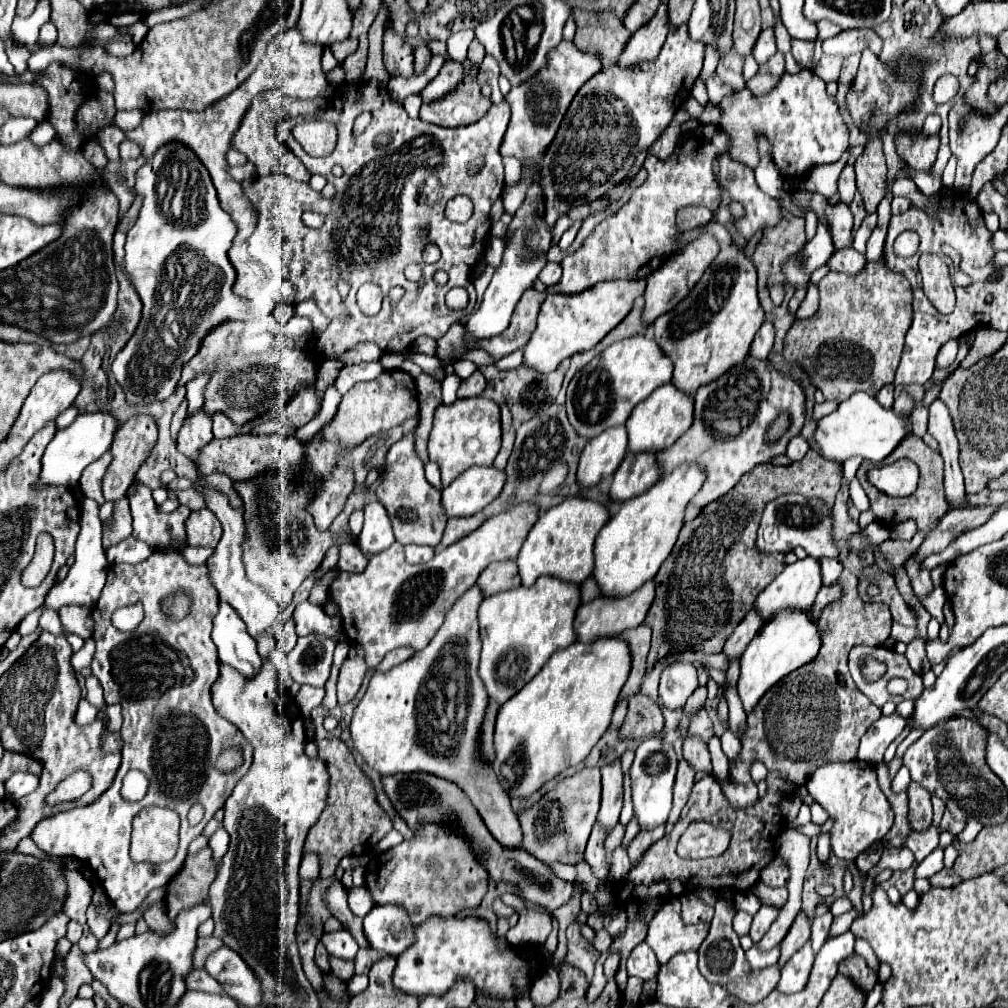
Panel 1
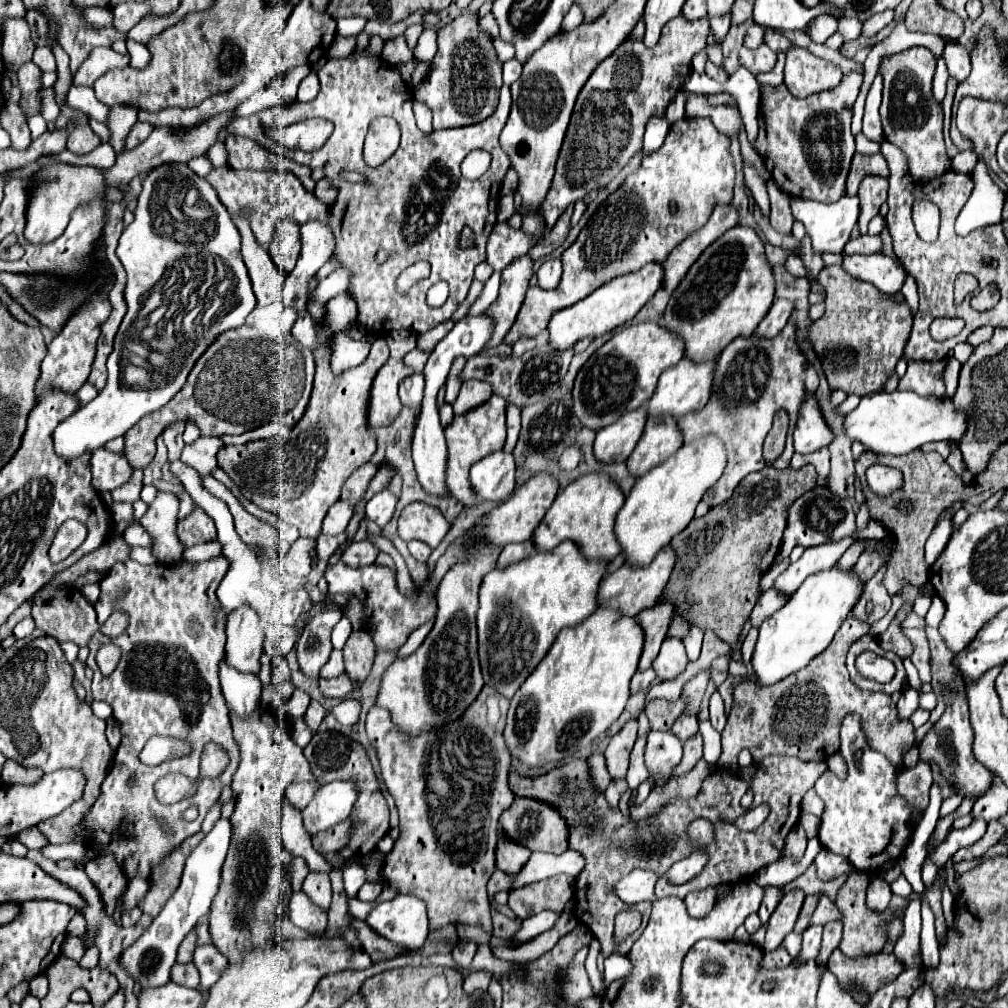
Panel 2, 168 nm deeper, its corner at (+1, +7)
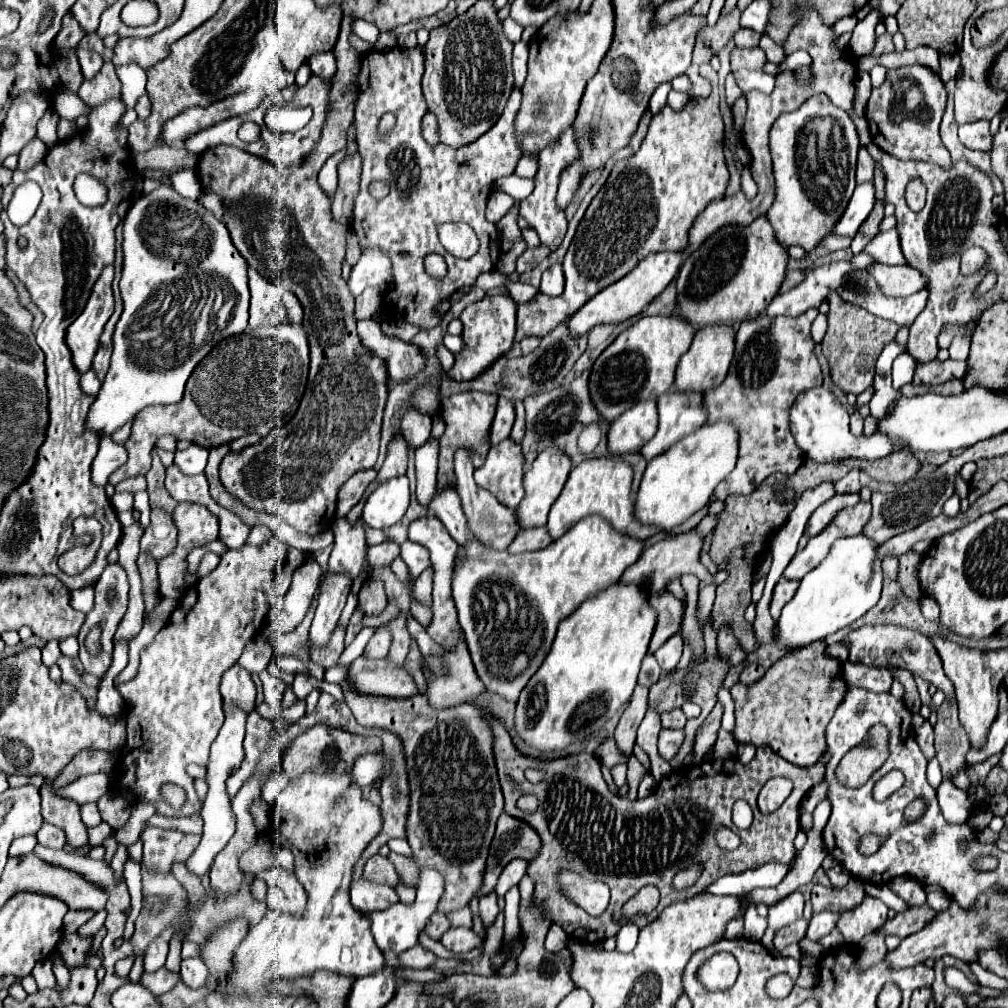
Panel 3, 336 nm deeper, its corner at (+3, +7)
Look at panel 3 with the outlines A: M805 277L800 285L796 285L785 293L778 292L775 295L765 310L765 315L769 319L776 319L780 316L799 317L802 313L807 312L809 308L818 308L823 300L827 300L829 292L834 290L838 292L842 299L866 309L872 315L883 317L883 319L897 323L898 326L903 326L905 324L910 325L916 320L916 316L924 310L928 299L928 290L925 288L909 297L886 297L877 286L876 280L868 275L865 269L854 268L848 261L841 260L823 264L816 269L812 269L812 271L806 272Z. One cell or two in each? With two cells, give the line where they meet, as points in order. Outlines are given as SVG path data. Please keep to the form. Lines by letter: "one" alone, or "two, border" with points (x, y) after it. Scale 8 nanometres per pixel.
A: one

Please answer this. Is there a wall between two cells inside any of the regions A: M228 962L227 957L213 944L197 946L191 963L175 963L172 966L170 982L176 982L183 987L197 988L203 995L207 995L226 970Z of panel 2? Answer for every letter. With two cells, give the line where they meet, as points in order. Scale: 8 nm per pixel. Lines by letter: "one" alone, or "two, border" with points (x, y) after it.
A: two, border (192, 961), (199, 977), (198, 988)

